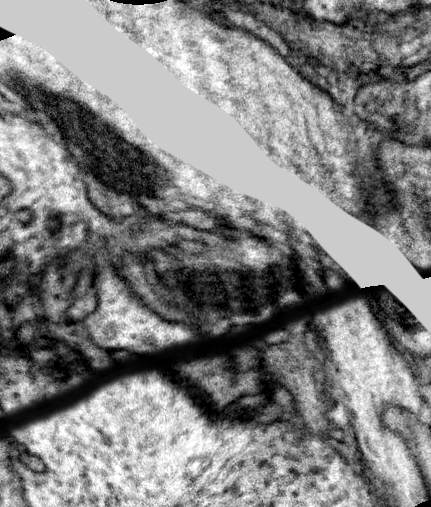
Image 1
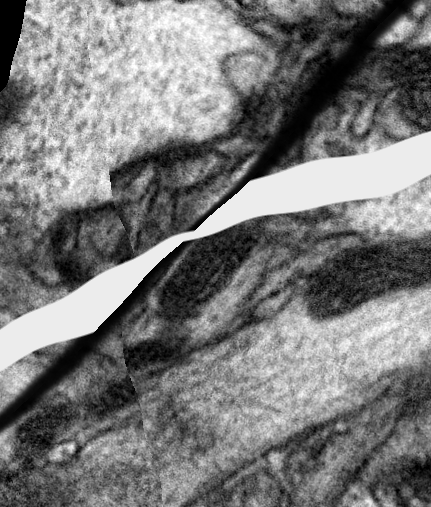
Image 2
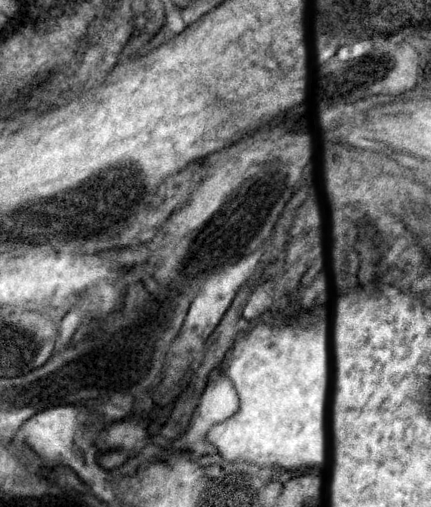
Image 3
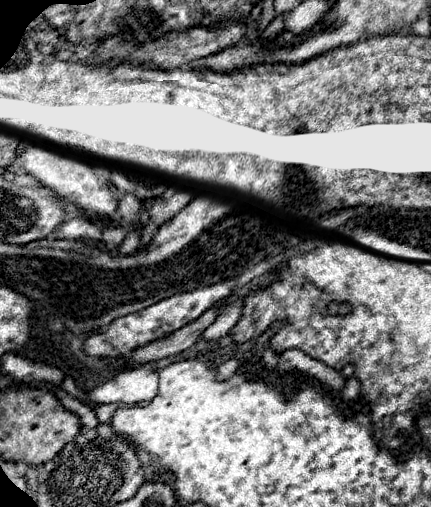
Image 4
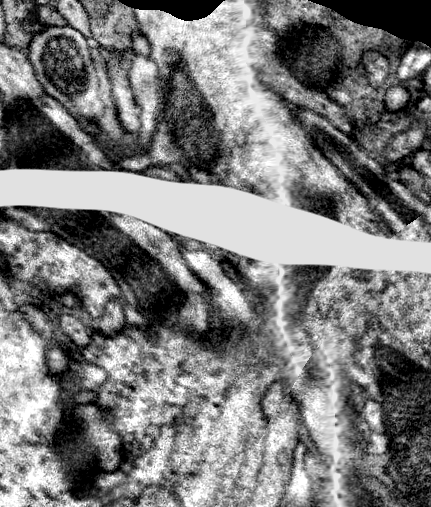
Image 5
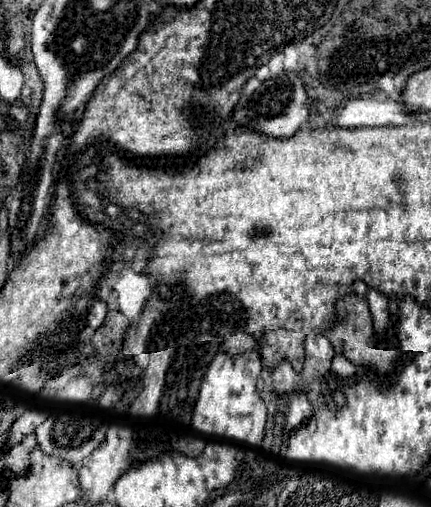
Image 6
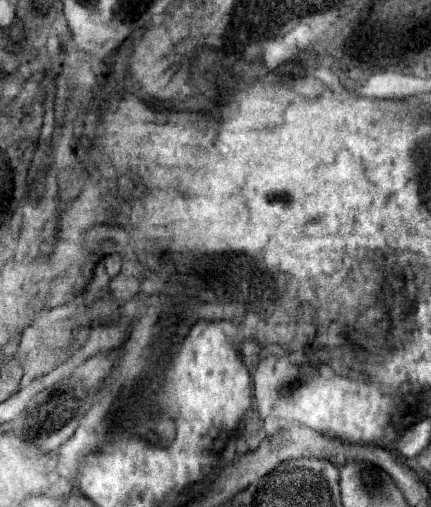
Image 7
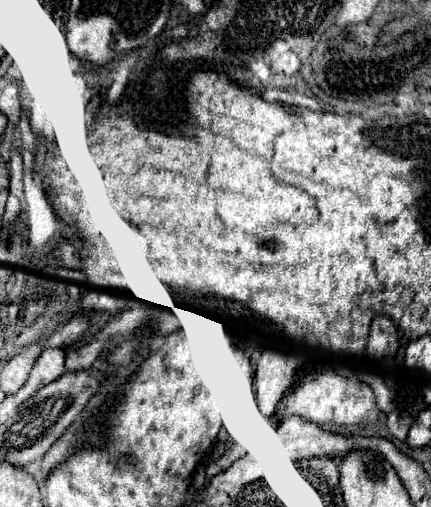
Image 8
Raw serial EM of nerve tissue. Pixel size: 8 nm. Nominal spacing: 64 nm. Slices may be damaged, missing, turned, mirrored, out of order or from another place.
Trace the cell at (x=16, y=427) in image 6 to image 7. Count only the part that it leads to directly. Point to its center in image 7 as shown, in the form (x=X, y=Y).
(x=1, y=413)

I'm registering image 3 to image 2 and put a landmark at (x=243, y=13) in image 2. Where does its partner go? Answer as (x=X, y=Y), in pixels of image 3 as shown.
(x=219, y=458)

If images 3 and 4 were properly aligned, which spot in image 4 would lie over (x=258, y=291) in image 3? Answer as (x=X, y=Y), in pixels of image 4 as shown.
(x=232, y=314)

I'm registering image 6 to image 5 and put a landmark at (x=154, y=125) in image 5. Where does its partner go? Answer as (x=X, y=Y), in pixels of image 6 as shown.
(x=88, y=375)

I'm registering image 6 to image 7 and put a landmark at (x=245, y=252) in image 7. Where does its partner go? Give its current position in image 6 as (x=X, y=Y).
(x=229, y=289)

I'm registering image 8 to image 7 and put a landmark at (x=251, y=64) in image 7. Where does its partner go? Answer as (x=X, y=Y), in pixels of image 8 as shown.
(x=242, y=88)

